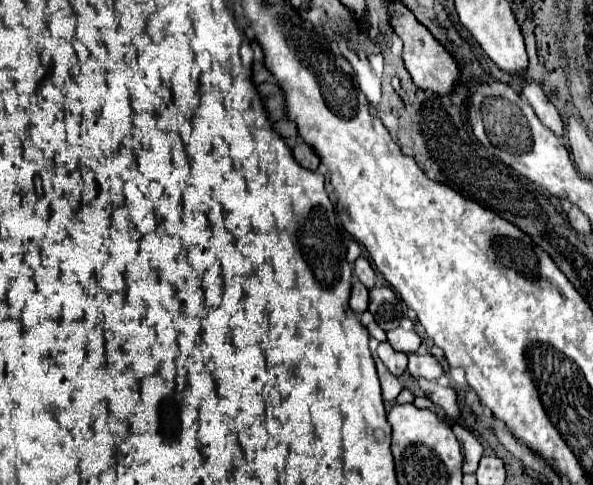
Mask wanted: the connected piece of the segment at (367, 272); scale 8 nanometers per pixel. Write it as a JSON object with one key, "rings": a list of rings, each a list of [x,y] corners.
{"rings":[[[359,256],[357,258],[357,262],[355,262],[355,274],[357,274],[357,278],[359,278],[359,282],[363,284],[363,286],[367,286],[367,288],[371,288],[373,284],[375,284],[375,272],[373,272],[373,268],[371,268],[371,264],[363,258],[363,256]]]}

